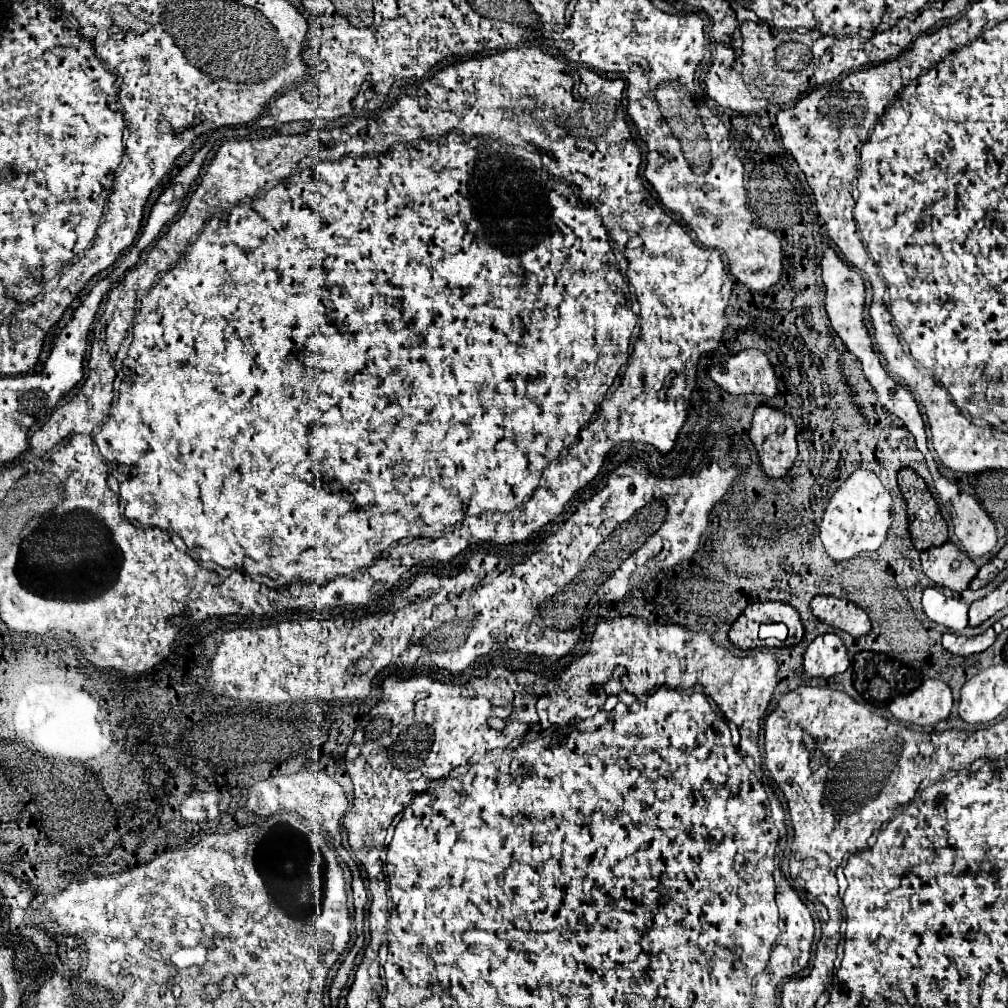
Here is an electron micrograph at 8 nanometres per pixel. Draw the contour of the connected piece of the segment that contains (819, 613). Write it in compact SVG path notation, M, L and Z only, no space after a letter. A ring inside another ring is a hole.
M816 596L810 602L812 614L822 620L824 624L844 630L850 636L862 636L870 632L870 620L868 614L858 608L854 602L848 602L844 598L834 596Z

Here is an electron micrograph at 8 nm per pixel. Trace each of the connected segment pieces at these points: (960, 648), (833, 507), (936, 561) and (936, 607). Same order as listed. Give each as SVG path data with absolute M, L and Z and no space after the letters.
M944 634L942 638L942 646L952 652L952 654L958 654L958 656L970 656L974 652L982 652L986 646L990 646L990 642L994 640L994 634L992 638L988 636L988 642L982 644L982 636L956 636L956 634Z
M860 468L852 472L830 498L820 524L820 540L826 552L834 560L848 560L852 556L858 556L860 552L878 550L880 544L886 540L886 532L892 524L890 508L892 498L872 470Z
M952 542L938 548L928 548L920 552L924 574L942 588L952 592L962 592L968 588L970 580L976 576L978 568L974 562L960 552Z
M938 588L924 590L922 606L932 622L944 624L956 632L968 626L968 606L962 600L944 596Z

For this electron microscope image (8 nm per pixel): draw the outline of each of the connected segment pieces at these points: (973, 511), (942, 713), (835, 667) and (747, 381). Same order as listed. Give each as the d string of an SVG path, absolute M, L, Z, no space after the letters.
M964 492L952 500L952 506L956 510L952 518L954 534L962 542L964 550L972 556L988 554L996 544L996 528L988 514L970 494Z
M924 680L924 684L920 688L916 688L914 692L910 694L900 694L896 698L892 698L888 702L888 710L902 722L902 724L908 724L908 726L920 726L920 728L926 728L926 726L934 726L936 722L942 722L948 718L950 710L952 710L952 692L950 688L942 682L942 680Z
M834 632L816 636L804 652L804 672L808 676L830 678L848 668L850 660L842 638Z
M742 350L724 364L708 368L708 376L730 394L764 394L774 396L776 376L768 356L762 350Z

